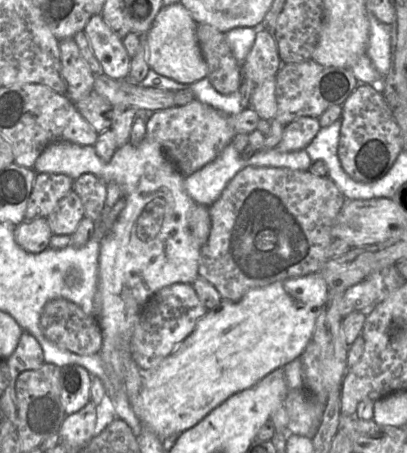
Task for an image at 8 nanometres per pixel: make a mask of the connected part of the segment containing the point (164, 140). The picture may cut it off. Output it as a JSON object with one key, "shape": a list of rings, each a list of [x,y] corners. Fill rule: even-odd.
{"shape":[[[195,99],[183,106],[173,106],[152,113],[146,119],[146,139],[158,144],[186,178],[215,160],[237,134],[250,134],[256,130],[259,120],[260,117],[254,109],[227,115]]]}

